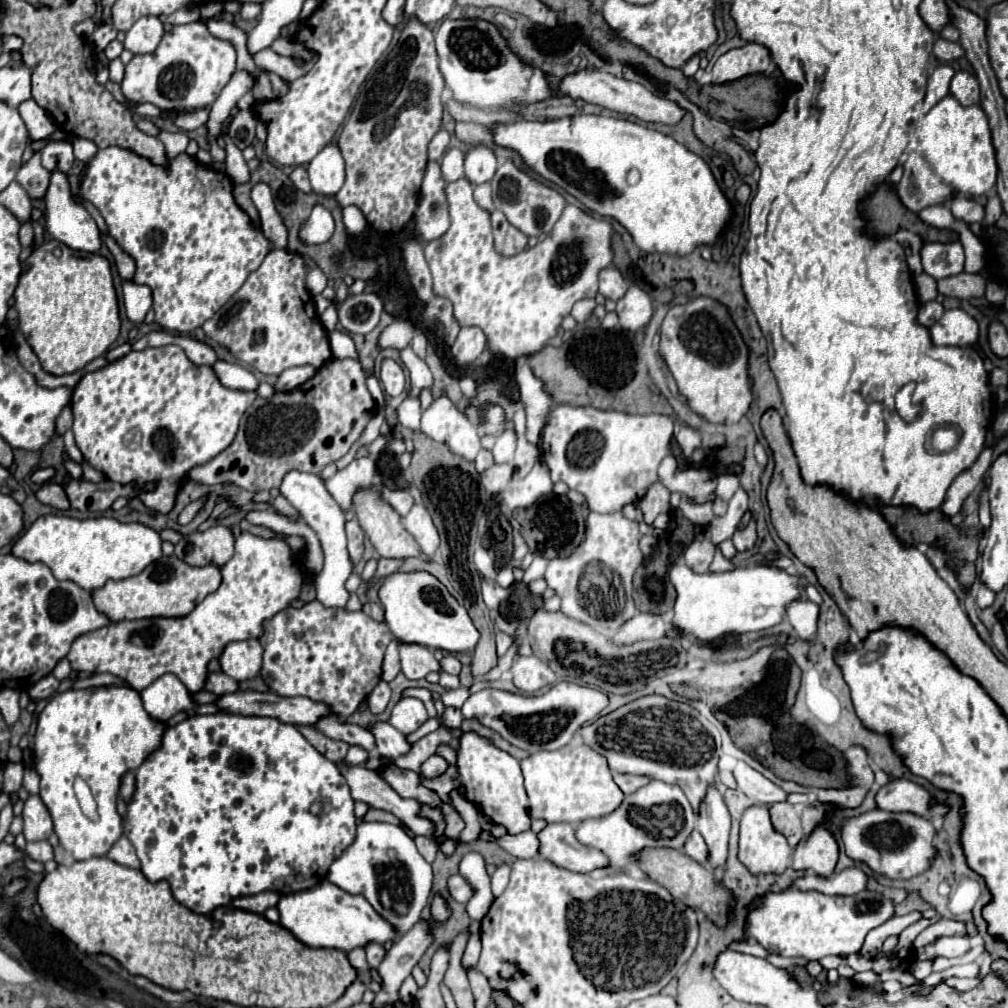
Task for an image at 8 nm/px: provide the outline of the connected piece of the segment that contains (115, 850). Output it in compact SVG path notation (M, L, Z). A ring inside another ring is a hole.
M119 837L119 841L109 849L107 857L113 859L113 861L117 861L119 865L125 865L125 867L133 867L133 869L139 867L139 859L137 859L135 849L129 843L127 837Z

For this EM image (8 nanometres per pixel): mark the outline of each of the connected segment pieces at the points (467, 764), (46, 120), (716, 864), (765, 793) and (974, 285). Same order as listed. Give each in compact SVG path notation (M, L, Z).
M467 731L459 739L457 763L449 765L445 773L427 779L419 775L423 785L439 795L441 801L451 805L451 791L465 789L463 797L471 801L483 815L487 815L495 825L503 825L507 833L523 833L531 829L531 815L527 813L527 791L523 789L523 773L519 769L519 761L507 751L499 749L491 739L477 735L475 731Z
M35 101L21 103L19 113L29 129L31 139L45 139L45 137L53 135L53 131L55 131L53 117L43 107L39 107Z
M709 787L707 797L701 803L697 829L709 847L709 867L717 871L727 861L727 839L731 829L731 817L717 787Z
M745 761L737 763L733 775L737 779L737 789L741 789L755 803L775 803L775 801L785 801L787 797L787 793L781 787L771 783L765 775L749 767Z
M959 273L955 277L945 277L937 281L937 291L945 297L959 297L959 299L973 299L983 297L985 293L985 279L977 273Z

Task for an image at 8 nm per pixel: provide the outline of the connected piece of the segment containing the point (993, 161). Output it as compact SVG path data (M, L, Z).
M955 97L941 99L923 119L919 131L919 149L931 163L935 173L953 189L981 197L987 195L997 183L997 157L991 141L991 129L981 105L963 107Z

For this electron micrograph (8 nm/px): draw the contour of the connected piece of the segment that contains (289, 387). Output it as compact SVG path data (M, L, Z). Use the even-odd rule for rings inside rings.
M303 365L303 367L291 367L287 371L283 371L277 379L277 383L273 385L277 391L293 391L299 385L303 385L307 379L311 379L315 373L315 369L311 365Z

